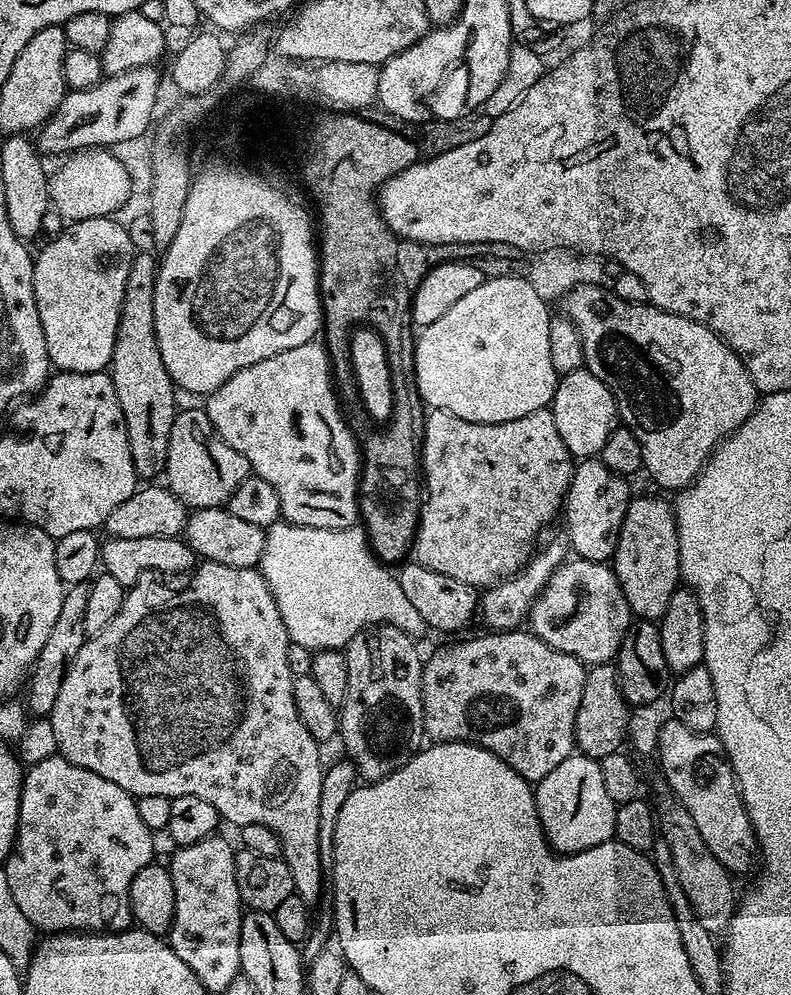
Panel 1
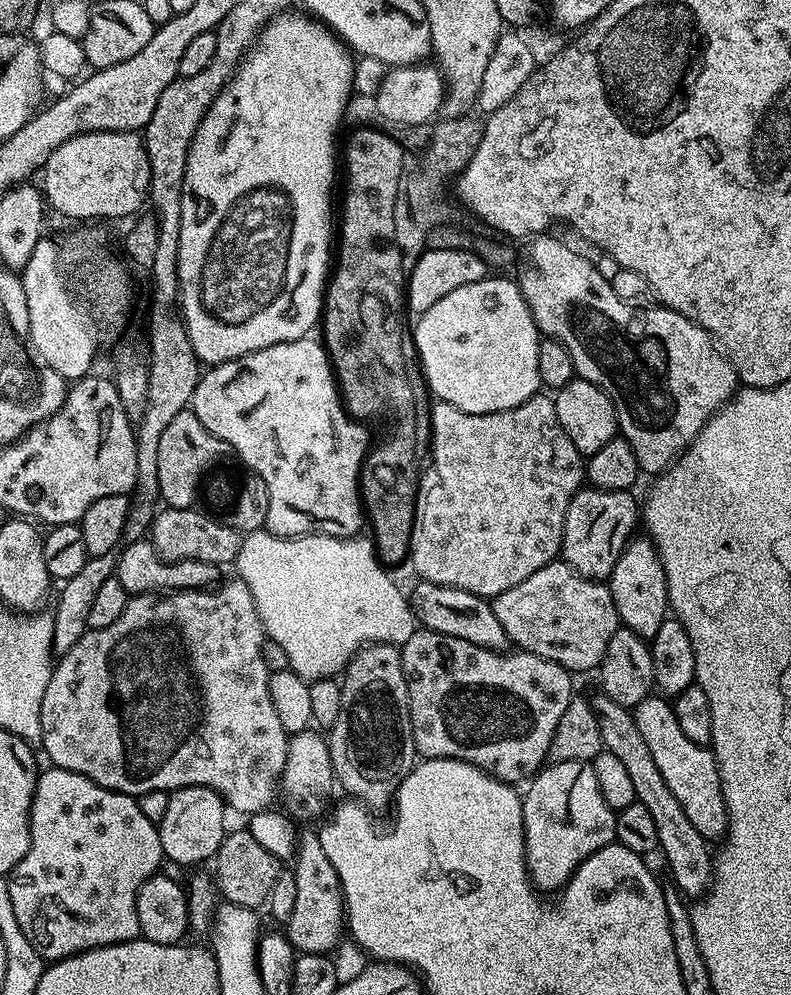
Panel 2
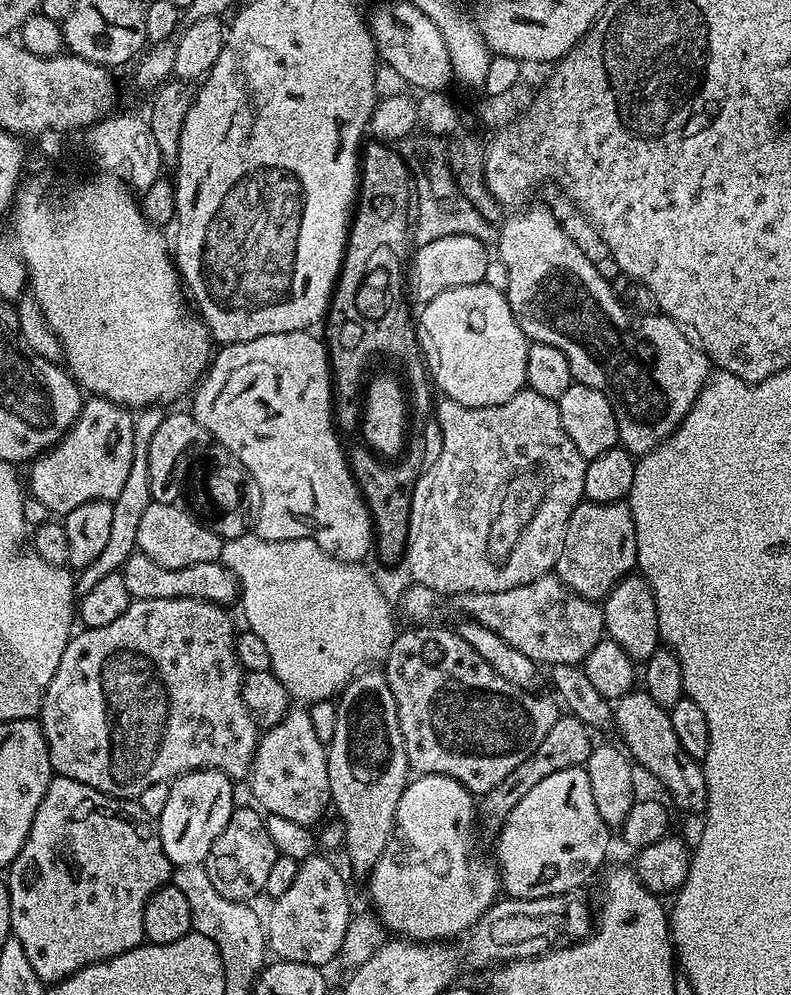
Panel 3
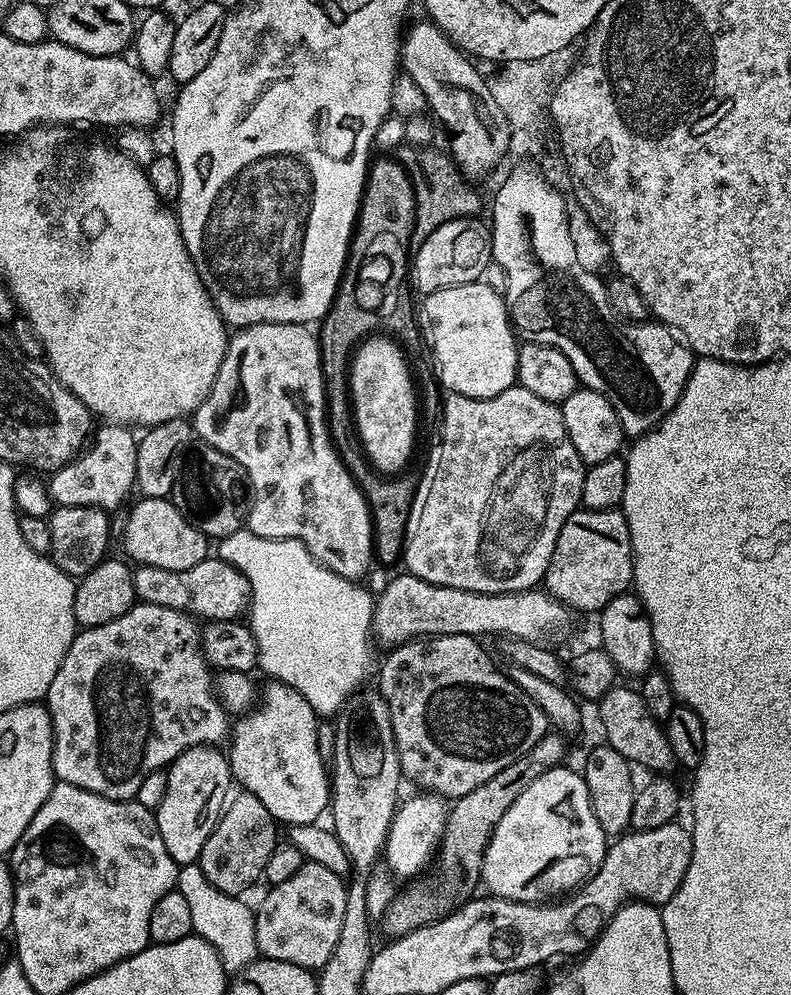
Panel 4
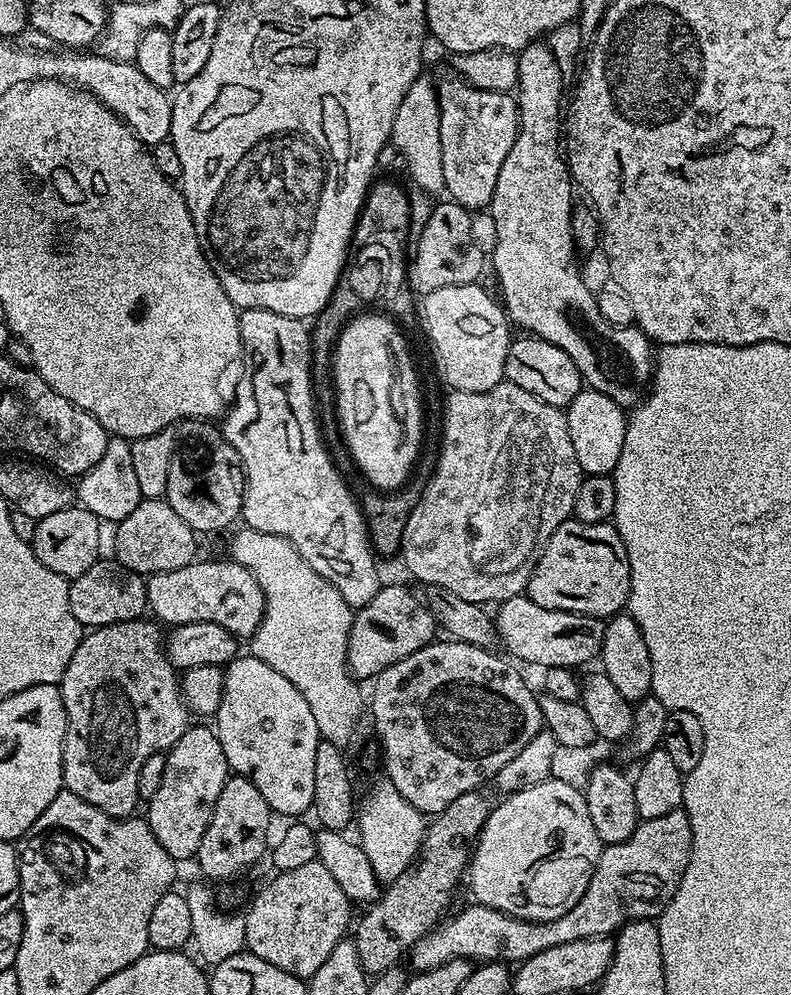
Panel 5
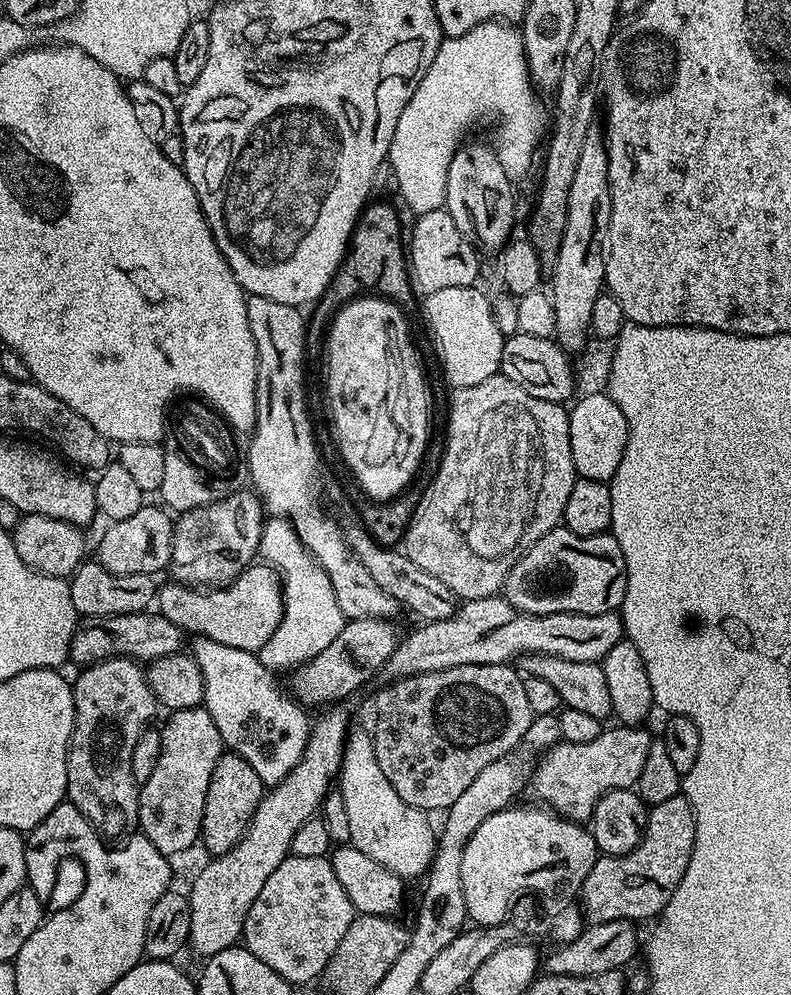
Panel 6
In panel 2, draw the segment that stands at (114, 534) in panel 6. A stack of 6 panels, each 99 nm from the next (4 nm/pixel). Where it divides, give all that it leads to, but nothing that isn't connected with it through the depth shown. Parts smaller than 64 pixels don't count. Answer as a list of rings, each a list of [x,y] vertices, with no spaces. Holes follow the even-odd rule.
[[[161,507],[152,520],[150,542],[163,560],[197,560],[217,566],[231,565],[240,552],[241,533],[235,532],[232,525],[207,511],[196,512],[191,508]]]

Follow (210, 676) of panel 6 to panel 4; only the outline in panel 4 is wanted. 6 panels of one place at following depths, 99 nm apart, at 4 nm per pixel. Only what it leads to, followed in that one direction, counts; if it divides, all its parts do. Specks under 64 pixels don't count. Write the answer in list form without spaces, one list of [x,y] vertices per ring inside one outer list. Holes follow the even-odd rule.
[[[268,682],[264,688],[264,693],[259,693],[258,703],[251,710],[243,713],[239,717],[240,720],[235,721],[234,727],[230,732],[230,740],[232,736],[232,752],[227,753],[228,763],[232,766],[232,775],[235,783],[239,785],[243,791],[252,792],[254,798],[258,798],[258,802],[262,802],[262,806],[266,806],[266,810],[270,810],[270,814],[281,825],[291,826],[294,824],[315,824],[321,819],[320,815],[325,815],[326,809],[330,804],[330,772],[326,767],[326,761],[320,757],[320,747],[318,746],[318,730],[316,729],[318,717],[314,709],[310,706],[310,702],[306,702],[306,698],[302,698],[302,694],[298,694],[296,688],[291,688],[279,682]]]

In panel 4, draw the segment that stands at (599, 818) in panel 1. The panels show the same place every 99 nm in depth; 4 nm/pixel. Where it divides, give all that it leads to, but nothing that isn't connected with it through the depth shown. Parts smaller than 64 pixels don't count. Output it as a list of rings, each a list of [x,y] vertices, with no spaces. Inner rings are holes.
[[[568,766],[550,768],[514,798],[514,806],[502,814],[502,822],[498,822],[492,831],[480,871],[482,884],[501,900],[517,900],[523,904],[552,902],[565,894],[575,893],[581,884],[585,884],[602,866],[608,846],[602,826],[598,826],[598,818],[594,818],[583,775],[579,771],[571,772]]]

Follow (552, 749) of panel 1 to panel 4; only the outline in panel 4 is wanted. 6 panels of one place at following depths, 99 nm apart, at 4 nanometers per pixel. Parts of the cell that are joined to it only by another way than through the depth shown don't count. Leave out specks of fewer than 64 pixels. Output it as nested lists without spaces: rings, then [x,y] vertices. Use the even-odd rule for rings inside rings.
[[[429,636],[419,640],[409,640],[407,644],[397,644],[391,649],[392,652],[384,660],[384,665],[380,668],[380,685],[378,691],[384,697],[386,706],[390,710],[390,726],[394,730],[394,742],[398,750],[398,762],[400,763],[400,774],[405,781],[417,784],[417,789],[428,794],[435,794],[441,798],[455,798],[462,794],[470,794],[470,790],[475,790],[482,786],[482,782],[494,778],[498,770],[506,770],[510,762],[522,758],[533,748],[536,743],[549,731],[548,719],[534,706],[534,702],[525,692],[517,688],[511,675],[499,672],[492,665],[490,657],[484,653],[484,648],[479,639],[470,636]]]

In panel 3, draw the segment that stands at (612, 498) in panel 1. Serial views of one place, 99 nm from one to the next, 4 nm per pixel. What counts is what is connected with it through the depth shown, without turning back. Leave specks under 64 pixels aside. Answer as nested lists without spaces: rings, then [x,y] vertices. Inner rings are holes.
[[[582,502],[570,514],[555,575],[570,590],[587,600],[603,601],[608,591],[636,568],[636,531],[627,503]]]

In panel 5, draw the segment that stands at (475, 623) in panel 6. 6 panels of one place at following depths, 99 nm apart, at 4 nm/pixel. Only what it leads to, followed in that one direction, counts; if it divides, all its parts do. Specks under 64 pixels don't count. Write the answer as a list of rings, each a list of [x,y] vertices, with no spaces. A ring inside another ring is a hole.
[[[527,594],[499,601],[496,610],[494,631],[499,643],[501,645],[504,643],[503,651],[517,661],[525,660],[528,664],[537,664],[537,669],[540,670],[546,668],[576,670],[579,669],[579,664],[588,664],[600,655],[605,626],[605,621],[601,617],[562,610],[546,610],[535,604]]]

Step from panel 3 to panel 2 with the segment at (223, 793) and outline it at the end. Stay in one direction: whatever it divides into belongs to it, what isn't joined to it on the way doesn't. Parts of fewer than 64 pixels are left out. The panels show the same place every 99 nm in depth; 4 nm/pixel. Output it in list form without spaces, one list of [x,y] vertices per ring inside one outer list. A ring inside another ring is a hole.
[[[202,786],[176,789],[169,795],[166,818],[162,818],[158,826],[165,857],[181,866],[200,864],[203,860],[211,861],[226,835],[224,812],[224,797],[214,790]]]

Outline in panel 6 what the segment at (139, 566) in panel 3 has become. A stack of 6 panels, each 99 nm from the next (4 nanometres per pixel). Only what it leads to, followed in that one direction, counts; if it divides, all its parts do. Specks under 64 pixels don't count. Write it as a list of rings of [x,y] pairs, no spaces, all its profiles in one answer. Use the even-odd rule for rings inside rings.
[[[253,562],[231,584],[211,590],[197,588],[191,584],[167,583],[161,583],[158,588],[160,615],[174,622],[174,626],[178,626],[181,633],[193,632],[191,634],[193,637],[222,642],[222,646],[234,646],[234,650],[259,653],[260,648],[266,646],[266,642],[270,642],[274,630],[278,630],[284,617],[284,590],[280,574],[267,562]]]

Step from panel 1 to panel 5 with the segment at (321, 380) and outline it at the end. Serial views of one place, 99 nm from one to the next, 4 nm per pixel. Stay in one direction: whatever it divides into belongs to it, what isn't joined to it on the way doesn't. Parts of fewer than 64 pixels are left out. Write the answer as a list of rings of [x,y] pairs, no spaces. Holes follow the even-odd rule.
[[[245,308],[240,312],[240,342],[243,351],[248,352],[248,356],[252,359],[252,396],[240,396],[227,409],[226,415],[223,417],[222,431],[224,436],[230,442],[230,446],[234,450],[238,450],[240,455],[239,463],[242,465],[242,471],[245,478],[244,486],[244,507],[242,509],[242,520],[245,525],[259,532],[266,534],[274,534],[286,538],[298,550],[298,554],[307,564],[317,572],[322,578],[326,578],[326,582],[330,582],[330,586],[334,586],[334,590],[338,590],[338,594],[342,594],[342,598],[354,610],[364,608],[366,602],[370,602],[370,598],[374,598],[374,594],[378,594],[378,590],[382,586],[380,580],[380,572],[376,569],[378,557],[372,550],[372,544],[368,540],[368,527],[364,524],[364,515],[360,513],[360,506],[357,497],[352,496],[352,492],[348,489],[346,481],[340,477],[340,472],[334,465],[328,461],[328,452],[326,441],[320,435],[320,426],[318,423],[318,413],[314,403],[314,389],[312,386],[312,338],[310,328],[303,319],[295,316],[287,316],[286,314],[274,314],[274,310],[266,310],[265,308]]]

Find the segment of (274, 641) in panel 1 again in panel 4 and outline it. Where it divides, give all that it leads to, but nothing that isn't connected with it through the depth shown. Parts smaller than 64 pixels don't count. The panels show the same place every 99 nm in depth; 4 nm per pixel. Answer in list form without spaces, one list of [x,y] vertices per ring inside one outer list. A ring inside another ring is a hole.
[[[137,602],[129,612],[122,614],[122,618],[114,618],[114,622],[77,631],[70,650],[66,650],[66,658],[62,658],[62,666],[58,666],[58,674],[54,674],[54,682],[50,682],[50,690],[46,697],[46,707],[52,719],[52,770],[59,783],[90,790],[90,794],[102,794],[102,798],[130,800],[138,794],[138,786],[142,786],[146,774],[159,768],[167,769],[168,765],[177,760],[187,748],[216,746],[221,743],[219,740],[223,736],[225,739],[230,728],[230,720],[224,707],[216,701],[214,676],[200,650],[201,629],[198,624],[196,628],[195,623],[197,624],[197,621],[187,612],[179,612],[170,606]],[[312,864],[298,870],[286,882],[267,889],[256,913],[256,950],[265,960],[290,962],[309,970],[319,970],[334,954],[342,918],[346,915],[348,890],[345,881],[334,870]]]

